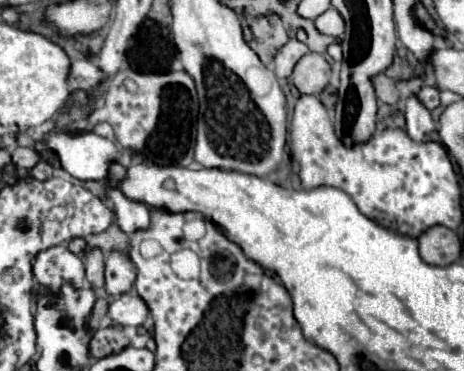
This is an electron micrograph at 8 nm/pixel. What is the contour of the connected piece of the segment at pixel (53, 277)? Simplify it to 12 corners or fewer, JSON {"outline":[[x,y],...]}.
{"outline":[[66,245],[38,253],[34,279],[60,293],[84,285],[84,261]]}

